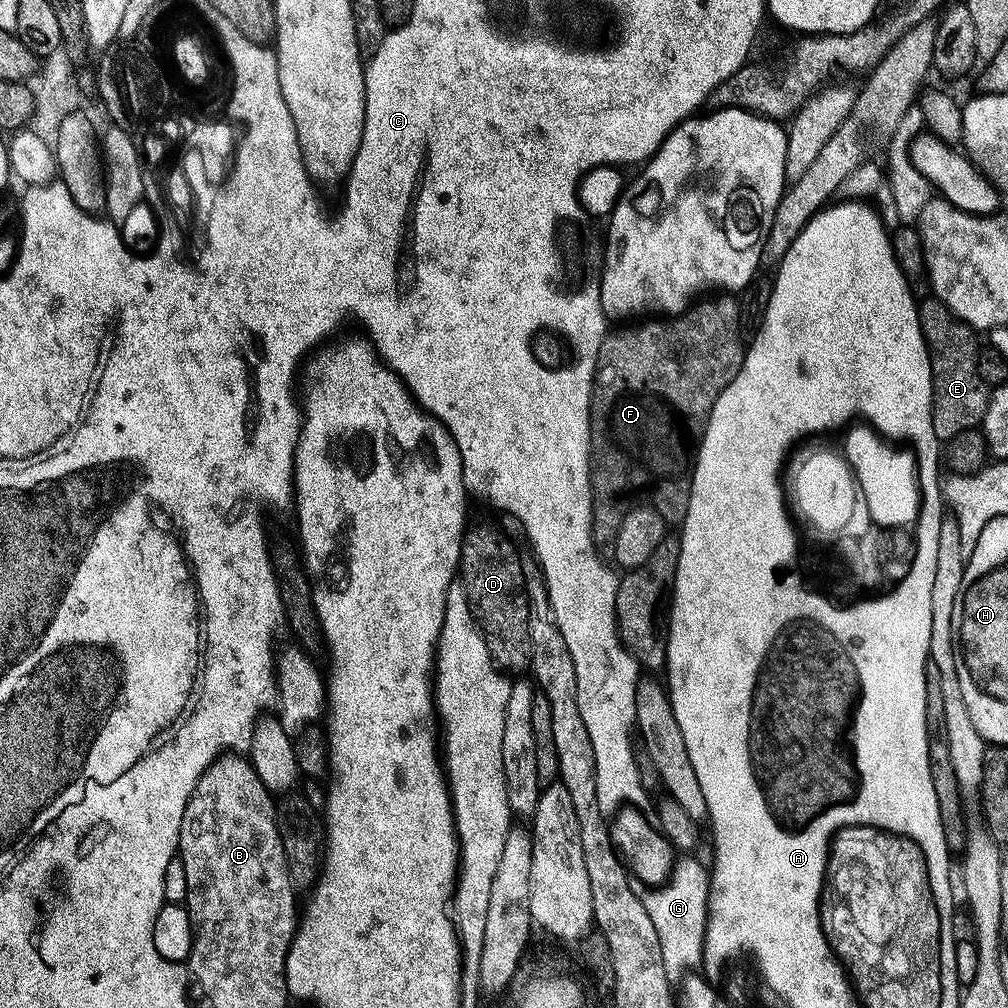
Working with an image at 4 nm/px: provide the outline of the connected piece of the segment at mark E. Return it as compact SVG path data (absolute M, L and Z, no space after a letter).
M924 298L918 304L920 310L920 329L928 347L928 357L932 367L932 425L937 440L947 442L962 430L980 428L984 423L986 406L990 395L990 384L980 373L980 348L976 345L977 333L968 324L957 320L950 309L935 298Z

